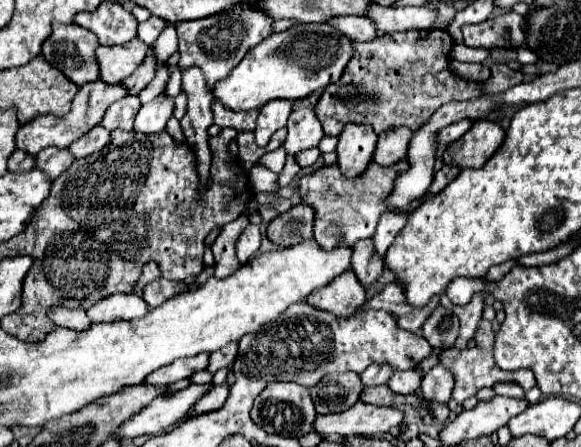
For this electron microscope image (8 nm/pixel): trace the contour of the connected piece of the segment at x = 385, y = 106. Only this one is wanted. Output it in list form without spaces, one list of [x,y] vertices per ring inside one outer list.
[[[409,30],[383,34],[375,42],[355,44],[355,58],[335,86],[321,94],[315,114],[327,136],[339,136],[347,124],[369,124],[375,134],[395,126],[407,126],[417,132],[431,114],[451,100],[475,100],[481,94],[505,92],[515,84],[531,80],[507,64],[493,64],[489,80],[467,82],[451,70],[453,40],[447,30]]]

